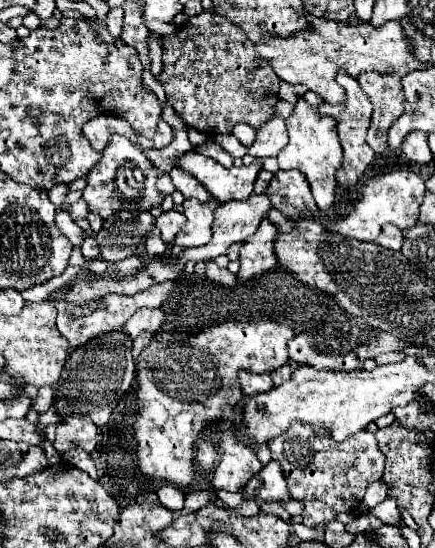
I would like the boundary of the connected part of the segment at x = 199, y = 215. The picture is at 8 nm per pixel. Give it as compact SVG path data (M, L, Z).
M185 200L183 202L187 224L175 236L173 244L169 244L169 252L165 258L179 258L179 254L183 250L193 248L193 246L203 246L209 242L211 224L213 224L213 212L211 212L209 204L219 206L217 200L209 200L207 204L203 204L199 200Z

